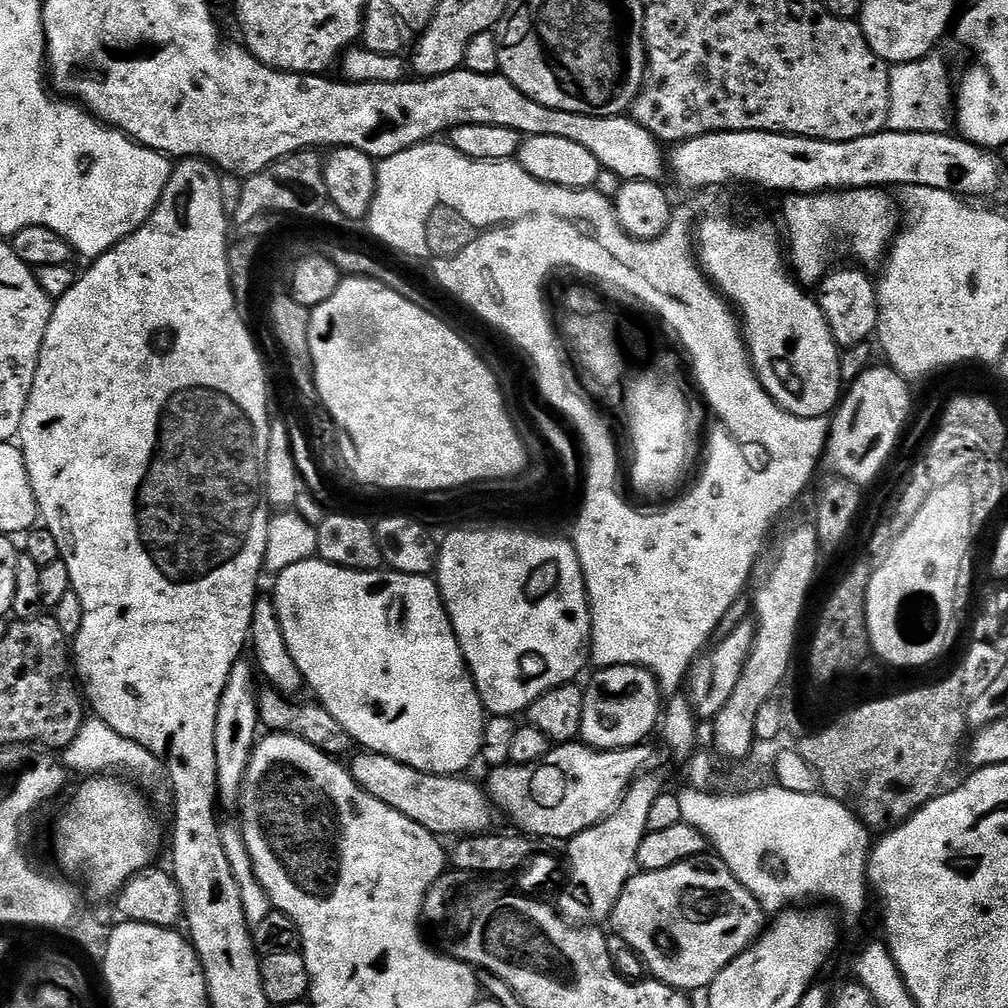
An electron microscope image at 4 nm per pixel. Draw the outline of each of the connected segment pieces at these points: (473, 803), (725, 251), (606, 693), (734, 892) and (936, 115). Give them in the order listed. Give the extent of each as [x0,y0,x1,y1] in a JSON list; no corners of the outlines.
[[350,752,494,838],[694,214,842,418],[579,664,662,752],[610,854,766,994],[888,54,954,132]]

